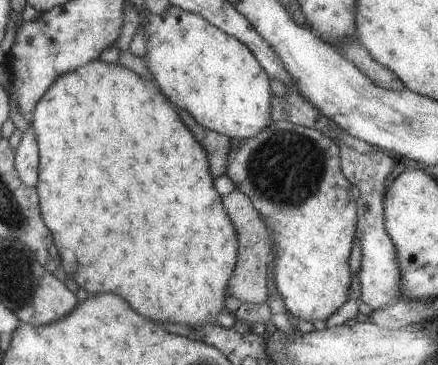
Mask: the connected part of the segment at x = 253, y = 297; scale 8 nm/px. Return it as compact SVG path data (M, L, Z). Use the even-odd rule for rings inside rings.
M238 189L221 195L224 211L228 213L234 231L236 231L237 260L231 276L228 278L225 295L239 299L242 303L264 303L268 295L266 291L266 273L268 263L273 261L272 241L266 231L265 223L260 214L254 209L250 199Z

